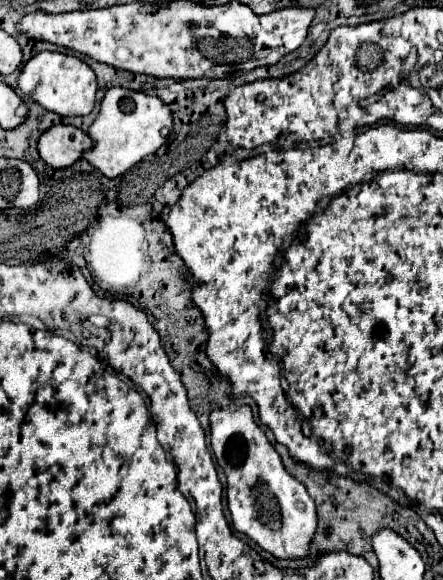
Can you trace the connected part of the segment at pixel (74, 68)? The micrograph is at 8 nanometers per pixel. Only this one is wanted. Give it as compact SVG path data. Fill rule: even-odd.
M61 52L35 54L21 68L17 86L27 98L35 100L39 106L43 106L49 112L55 112L59 116L85 116L95 106L95 92L97 92L95 74L83 60L79 60L71 54L61 54Z

